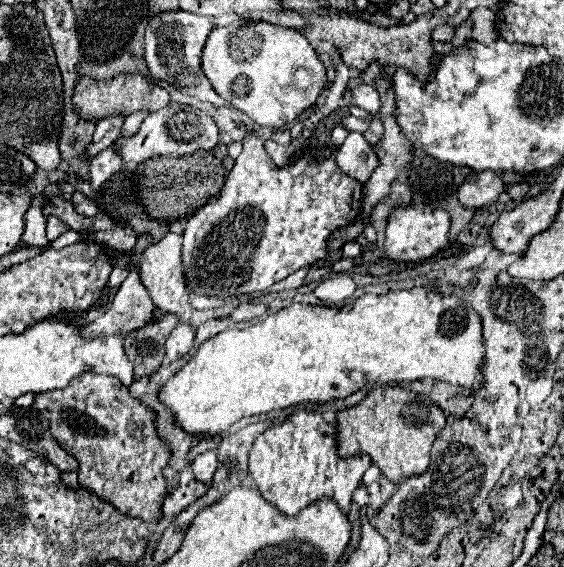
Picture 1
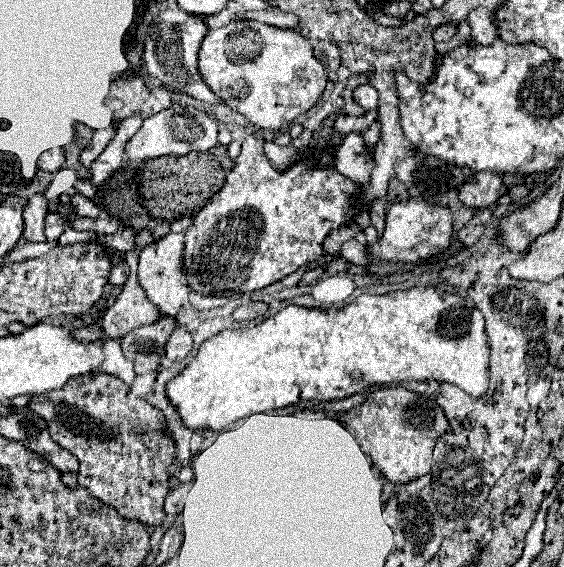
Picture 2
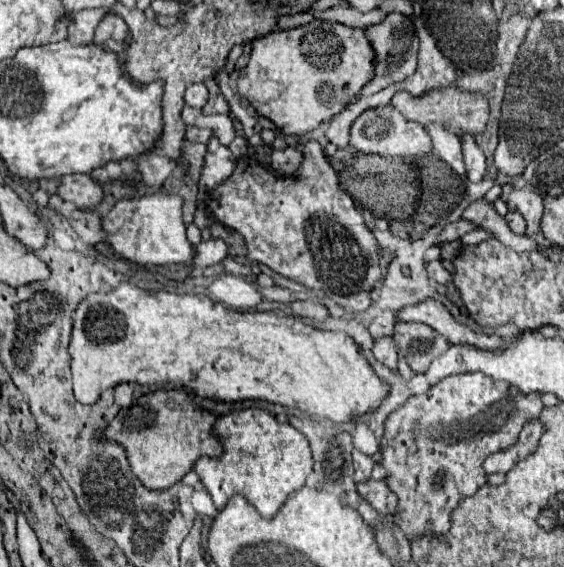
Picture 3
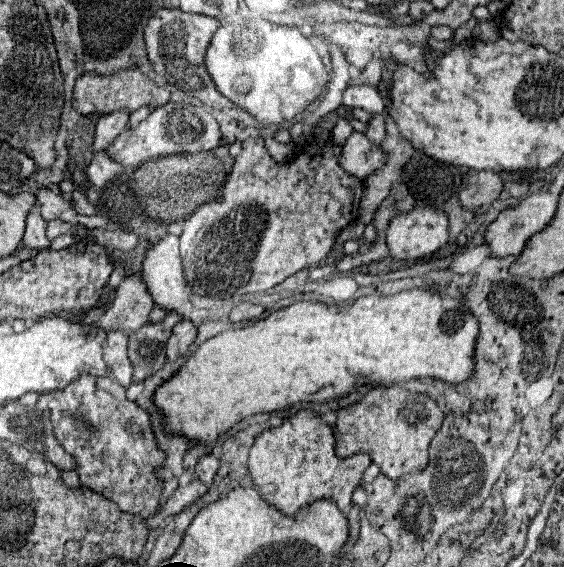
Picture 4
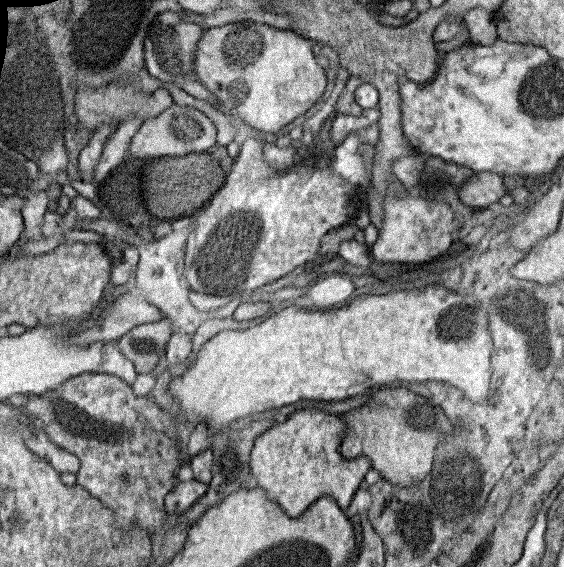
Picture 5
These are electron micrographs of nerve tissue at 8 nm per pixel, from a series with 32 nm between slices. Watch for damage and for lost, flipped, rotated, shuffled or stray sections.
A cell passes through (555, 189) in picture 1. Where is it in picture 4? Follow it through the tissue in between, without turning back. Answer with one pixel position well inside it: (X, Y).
(509, 234)

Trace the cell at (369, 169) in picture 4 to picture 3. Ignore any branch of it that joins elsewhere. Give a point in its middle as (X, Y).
(219, 166)

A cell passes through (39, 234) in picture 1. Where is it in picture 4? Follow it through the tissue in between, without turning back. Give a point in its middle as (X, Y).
(35, 238)

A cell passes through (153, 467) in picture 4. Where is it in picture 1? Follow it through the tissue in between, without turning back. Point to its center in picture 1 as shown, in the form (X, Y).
(122, 459)

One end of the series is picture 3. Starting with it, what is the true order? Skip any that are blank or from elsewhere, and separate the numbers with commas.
3, 5, 2, 1, 4

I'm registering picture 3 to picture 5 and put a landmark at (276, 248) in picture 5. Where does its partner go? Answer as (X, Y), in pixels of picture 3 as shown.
(287, 248)

